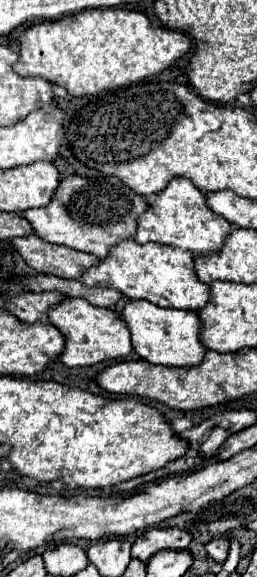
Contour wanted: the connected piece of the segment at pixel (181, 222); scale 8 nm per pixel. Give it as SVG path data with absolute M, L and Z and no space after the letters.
M177 178L169 182L169 186L157 194L157 198L149 204L149 210L139 216L139 230L135 234L135 242L147 244L147 242L161 242L179 246L185 250L191 250L193 254L213 254L223 248L223 242L231 234L233 226L223 216L215 214L207 202L205 194L191 184L187 178Z

